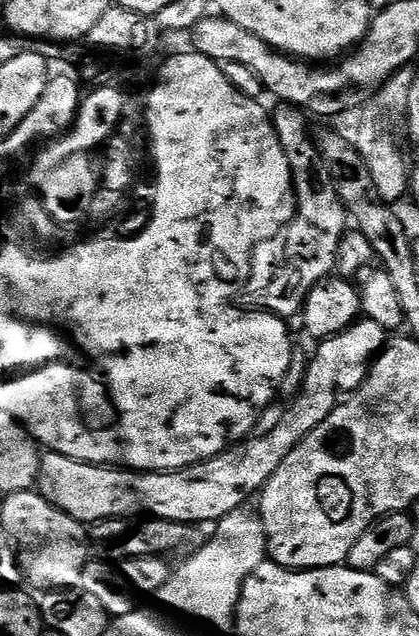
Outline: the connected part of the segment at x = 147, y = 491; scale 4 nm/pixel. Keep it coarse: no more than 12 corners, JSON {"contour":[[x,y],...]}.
{"contour":[[387,330],[317,343],[270,434],[182,470],[42,455],[36,489],[83,524],[216,524],[362,388]]}

